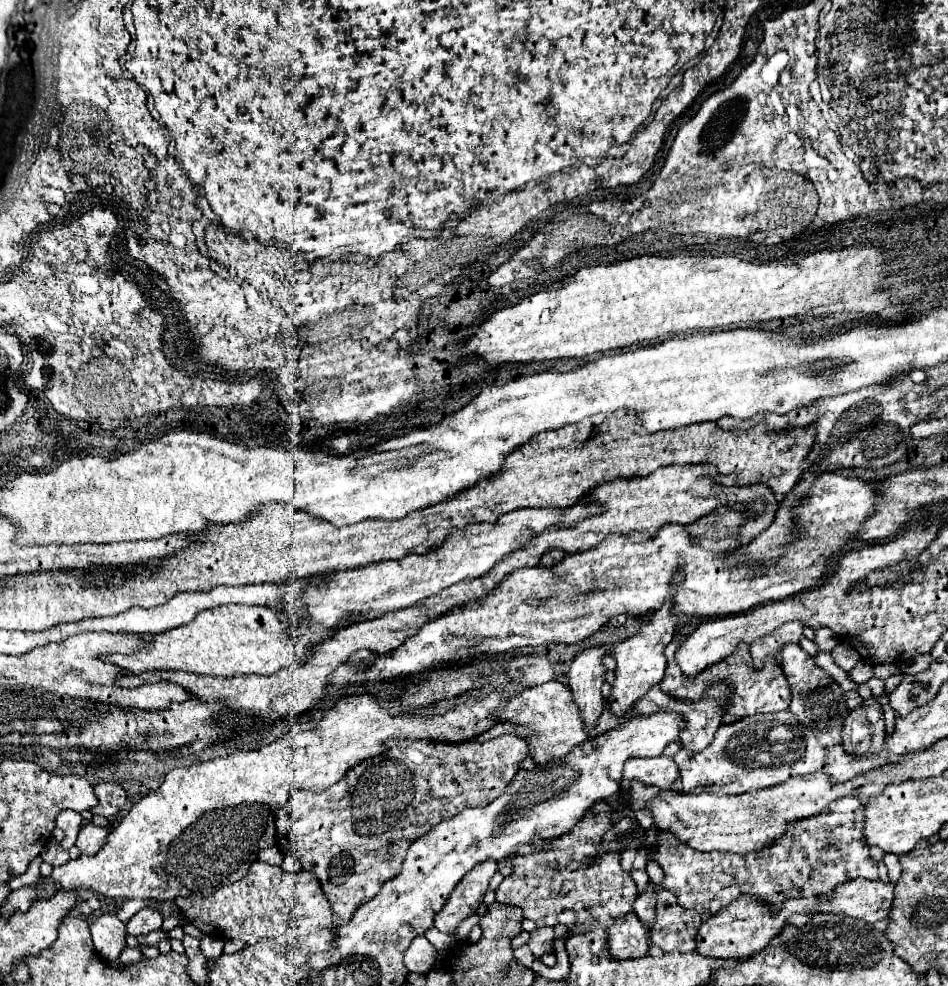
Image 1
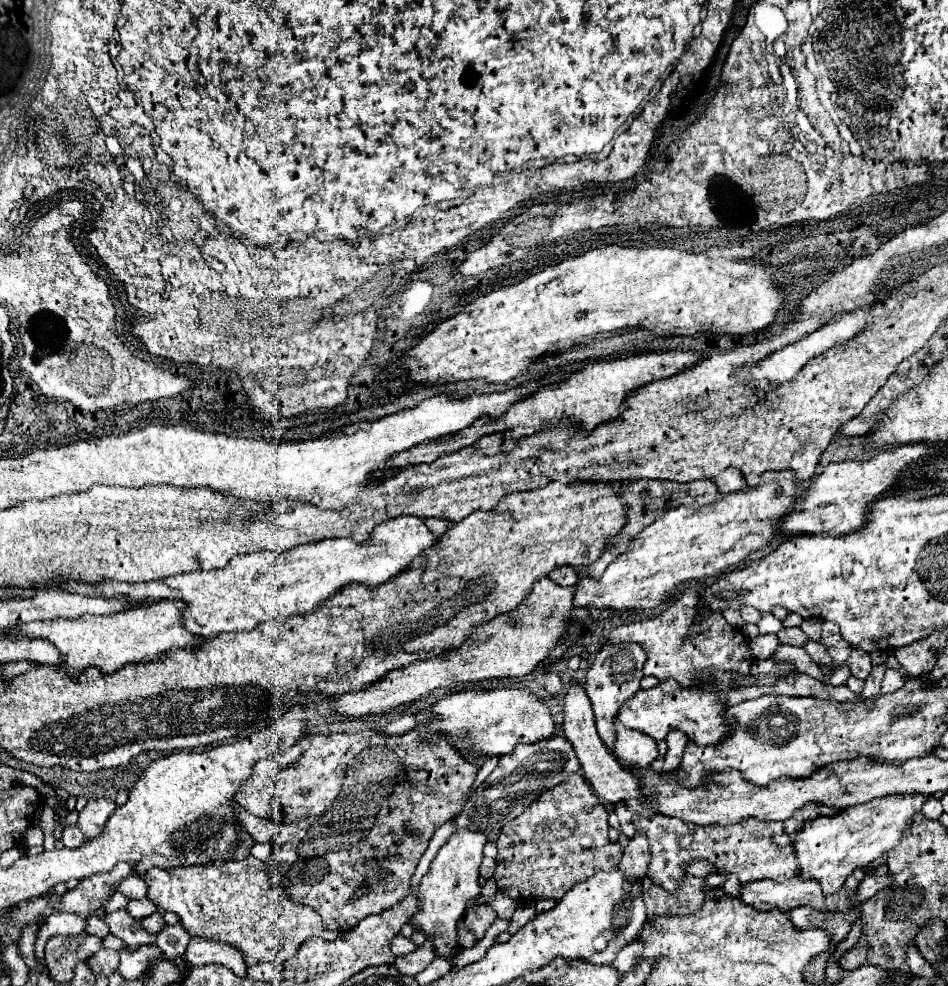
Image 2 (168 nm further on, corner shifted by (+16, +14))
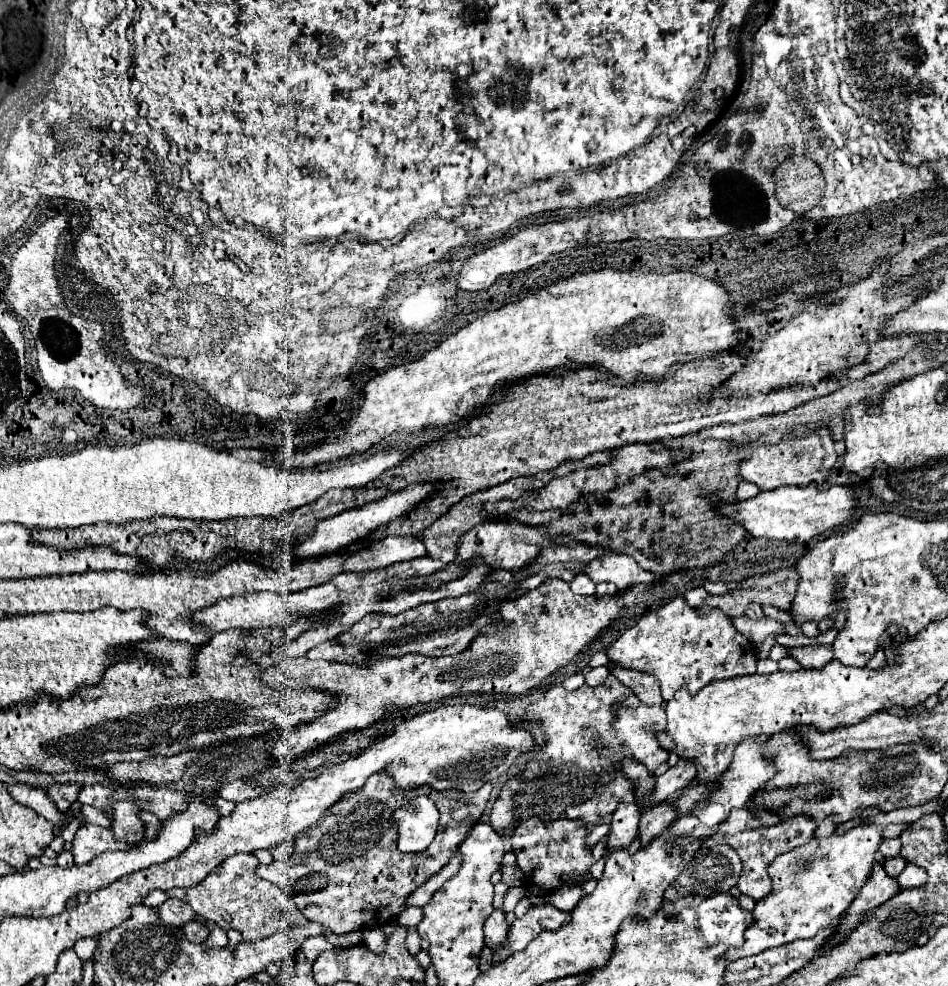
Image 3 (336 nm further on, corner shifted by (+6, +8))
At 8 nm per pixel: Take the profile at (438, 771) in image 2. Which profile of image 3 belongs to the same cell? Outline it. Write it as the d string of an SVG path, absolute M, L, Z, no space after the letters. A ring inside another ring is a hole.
M374 774L368 778L366 786L356 792L350 798L344 798L338 806L332 806L324 818L318 822L318 826L308 828L302 832L296 840L296 850L286 862L272 862L268 866L258 866L256 874L262 876L264 880L276 884L300 910L302 914L312 920L322 924L334 934L346 934L354 932L360 928L380 928L380 924L388 924L390 918L396 918L404 908L406 908L406 896L422 886L426 880L430 880L434 874L438 874L448 860L456 854L458 842L466 838L466 834L472 830L474 822L482 816L486 810L486 804L490 800L490 784L484 784L478 792L466 794L460 790L446 790L446 792L436 792L430 786L420 786L410 790L406 796L404 792L394 792L394 784L388 776L384 774ZM426 794L440 810L440 828L430 844L430 848L418 852L418 854L402 854L396 850L396 828L392 824L392 812L400 808L404 802Z

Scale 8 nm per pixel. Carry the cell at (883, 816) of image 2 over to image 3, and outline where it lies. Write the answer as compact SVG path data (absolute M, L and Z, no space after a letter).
M858 826L844 836L832 834L828 838L812 838L810 842L776 856L768 866L772 892L756 902L752 912L754 924L744 934L744 946L728 950L726 960L734 962L800 938L812 938L820 928L834 924L866 884L874 864L874 854L882 844L880 832L882 826Z

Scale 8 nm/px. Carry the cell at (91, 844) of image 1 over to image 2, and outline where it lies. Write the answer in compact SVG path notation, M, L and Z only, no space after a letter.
M100 798L100 800L90 800L84 810L78 812L78 826L82 828L84 836L86 838L96 838L100 836L108 816L114 812L116 804L112 806L110 800L106 798Z

